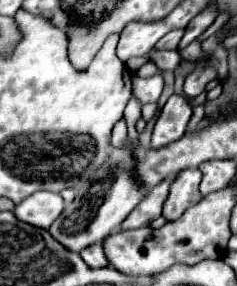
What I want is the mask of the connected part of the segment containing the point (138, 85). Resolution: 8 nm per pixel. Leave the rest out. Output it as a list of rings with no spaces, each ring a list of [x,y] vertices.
[[[159,72],[149,76],[149,78],[137,78],[133,82],[133,92],[135,92],[135,96],[139,98],[141,104],[157,102],[159,96],[161,96],[161,90],[163,90],[163,78],[161,78]]]

